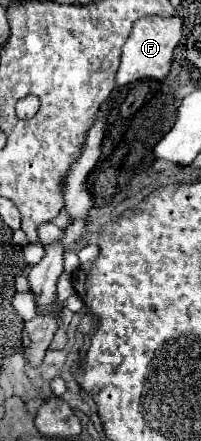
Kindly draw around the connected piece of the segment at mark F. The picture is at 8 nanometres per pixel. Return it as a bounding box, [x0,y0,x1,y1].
[117,17,183,85]

